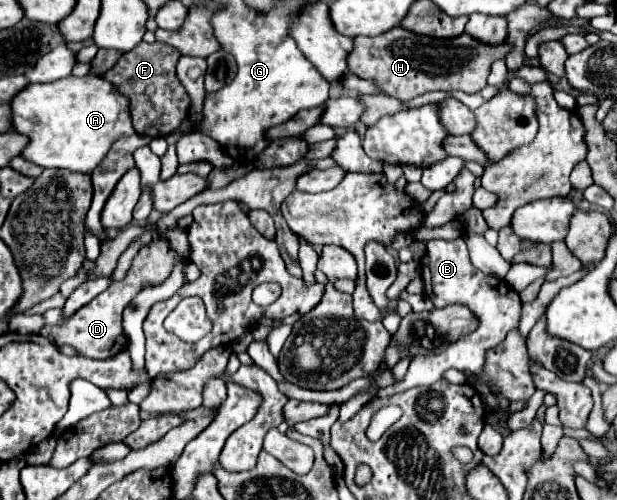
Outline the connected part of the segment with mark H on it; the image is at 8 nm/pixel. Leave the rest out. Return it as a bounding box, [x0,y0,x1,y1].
[346,27,508,101]

